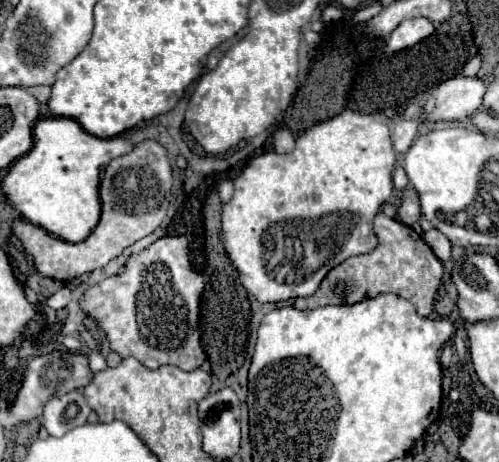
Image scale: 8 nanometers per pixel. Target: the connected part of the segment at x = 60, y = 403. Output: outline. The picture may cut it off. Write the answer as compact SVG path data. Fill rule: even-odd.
M72 390L72 392L68 392L68 394L54 396L54 398L50 398L50 400L46 402L44 414L42 414L42 426L48 430L50 436L62 436L62 434L66 434L68 430L84 424L86 418L88 418L88 414L90 414L90 408L88 408L82 392L80 392L80 390ZM72 402L78 404L80 412L78 412L76 418L68 420L68 418L64 416L64 412L66 412L66 406L72 404Z

